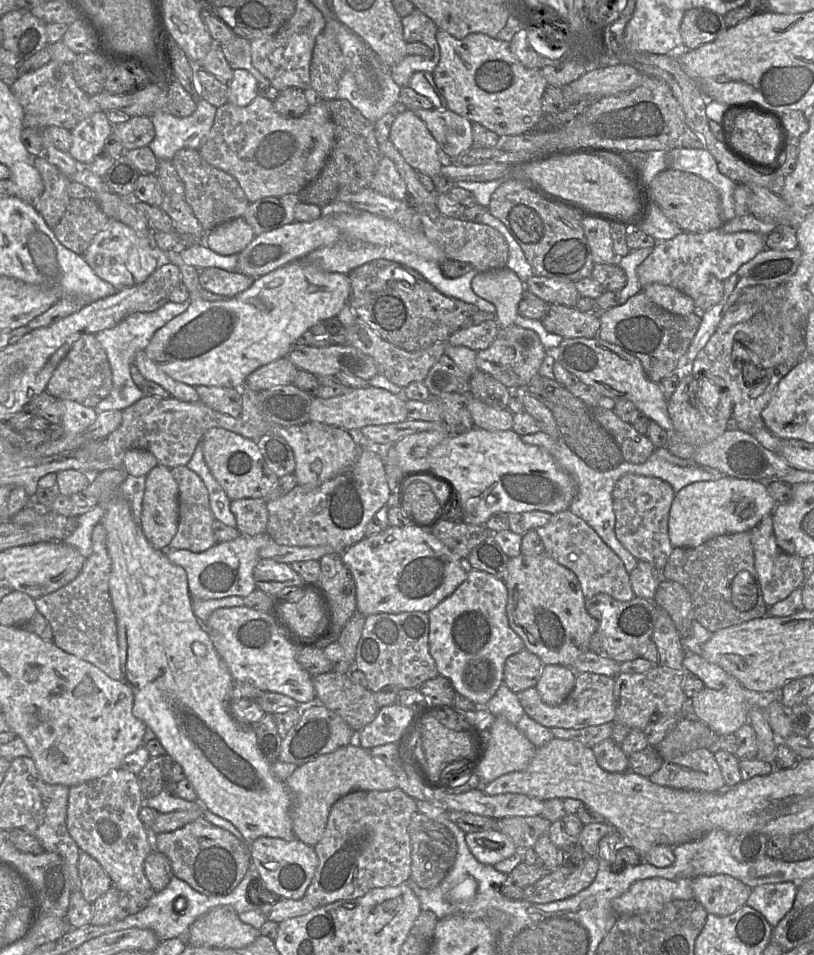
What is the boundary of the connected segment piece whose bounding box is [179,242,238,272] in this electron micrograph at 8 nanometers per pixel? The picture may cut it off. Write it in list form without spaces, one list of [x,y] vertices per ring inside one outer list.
[[[203,242],[189,244],[179,253],[183,261],[197,269],[220,268],[228,272],[236,272],[238,255],[224,256],[217,254]]]

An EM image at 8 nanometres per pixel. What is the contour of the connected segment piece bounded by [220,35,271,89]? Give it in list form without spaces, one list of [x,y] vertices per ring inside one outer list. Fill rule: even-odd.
[[[235,35],[230,41],[220,44],[221,51],[232,70],[248,71],[262,89],[271,84],[253,65],[251,60],[250,41]]]

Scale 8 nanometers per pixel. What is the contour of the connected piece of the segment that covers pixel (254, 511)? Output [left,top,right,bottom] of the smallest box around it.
[231,498,268,536]

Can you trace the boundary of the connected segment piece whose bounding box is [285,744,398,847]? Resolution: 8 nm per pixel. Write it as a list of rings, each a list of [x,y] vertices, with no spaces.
[[[346,745],[298,766],[285,781],[293,798],[292,829],[295,838],[314,847],[322,838],[332,805],[353,791],[386,791],[398,787],[393,771],[361,746]]]

